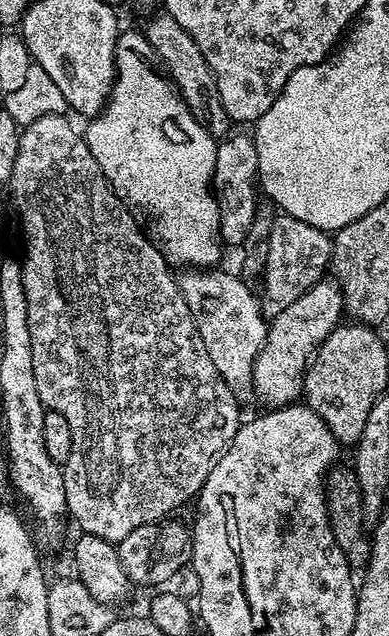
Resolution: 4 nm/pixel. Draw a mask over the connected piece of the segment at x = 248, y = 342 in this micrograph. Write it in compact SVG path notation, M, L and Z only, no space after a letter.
M181 271L176 274L177 286L191 311L191 319L201 336L211 363L237 397L238 402L253 401L253 368L255 359L269 333L267 318L261 312L261 303L256 292L236 272Z

